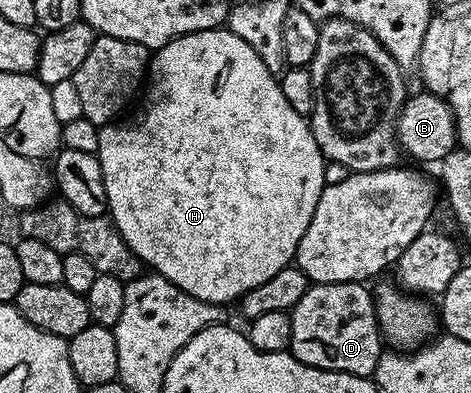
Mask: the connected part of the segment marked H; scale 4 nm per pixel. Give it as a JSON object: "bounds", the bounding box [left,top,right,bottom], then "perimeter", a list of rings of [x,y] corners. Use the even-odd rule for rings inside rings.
{"bounds":[97,27,328,306],"perimeter":[[[227,27],[186,33],[154,50],[145,78],[145,93],[146,89],[147,106],[139,121],[132,125],[112,123],[102,126],[99,131],[97,156],[101,163],[101,175],[105,179],[107,213],[125,243],[129,243],[148,270],[169,279],[169,283],[202,301],[221,306],[226,306],[227,301],[238,302],[239,298],[253,291],[253,287],[269,283],[277,271],[294,262],[301,235],[305,235],[305,227],[309,227],[309,219],[313,219],[317,199],[321,199],[321,191],[328,180],[324,155],[317,147],[317,139],[313,139],[308,118],[289,107],[289,99],[285,99],[276,74],[265,67],[260,56],[244,39],[231,33]]]}

